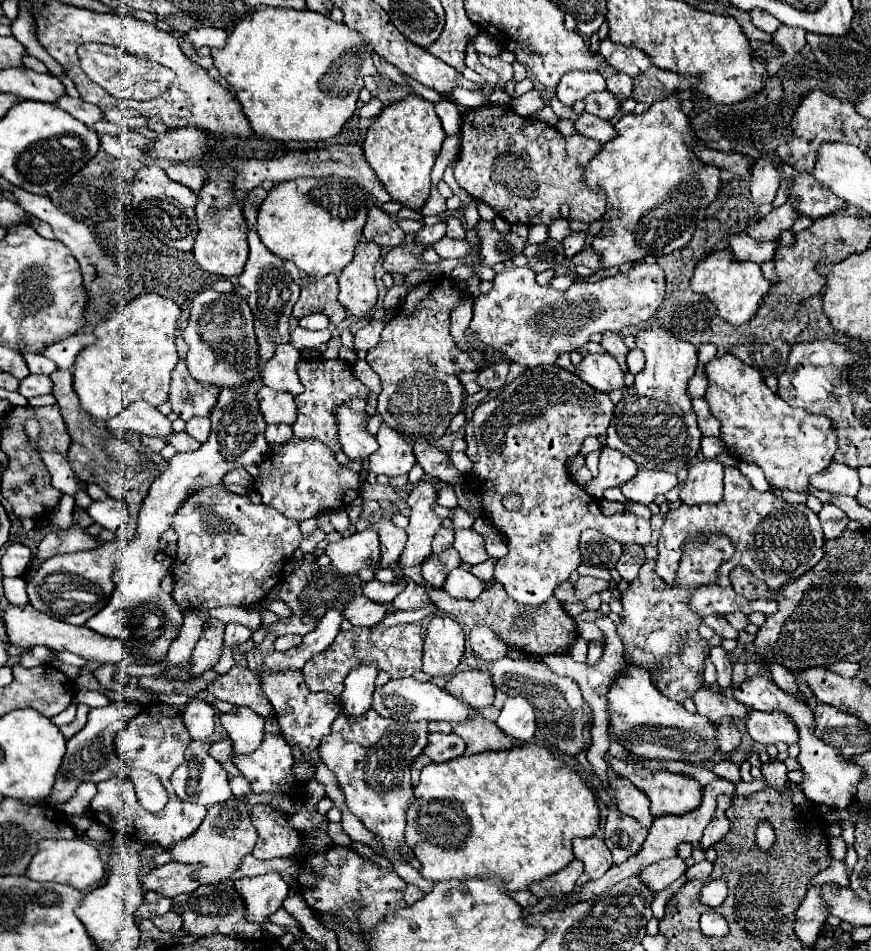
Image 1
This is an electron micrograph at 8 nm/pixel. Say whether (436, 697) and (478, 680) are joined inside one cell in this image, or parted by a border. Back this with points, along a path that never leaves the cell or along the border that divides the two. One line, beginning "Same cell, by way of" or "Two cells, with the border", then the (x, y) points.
Two cells, with the border (445, 688), (445, 691), (450, 693), (450, 696), (456, 697), (476, 712)

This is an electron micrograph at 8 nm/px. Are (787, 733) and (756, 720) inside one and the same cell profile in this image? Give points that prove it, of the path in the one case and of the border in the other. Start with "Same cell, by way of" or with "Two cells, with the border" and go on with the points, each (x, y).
Same cell, by way of (770, 726)

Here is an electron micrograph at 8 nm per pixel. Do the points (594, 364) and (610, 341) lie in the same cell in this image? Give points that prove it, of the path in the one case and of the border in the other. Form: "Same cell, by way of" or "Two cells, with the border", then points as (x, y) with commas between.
Two cells, with the border (605, 352), (609, 353), (609, 355), (612, 355), (620, 363), (620, 366), (624, 369), (624, 372), (626, 372)

